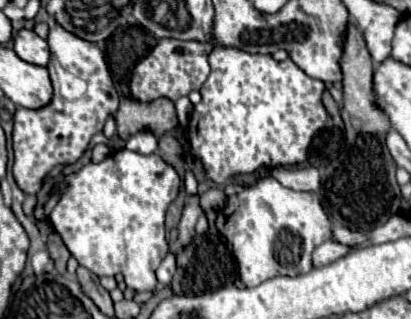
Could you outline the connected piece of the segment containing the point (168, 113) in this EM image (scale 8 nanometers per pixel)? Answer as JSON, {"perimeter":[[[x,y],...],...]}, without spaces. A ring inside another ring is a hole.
{"perimeter":[[[123,86],[123,96],[125,98],[121,98],[119,110],[115,114],[117,134],[123,140],[141,130],[149,130],[155,136],[163,136],[165,132],[177,126],[177,114],[171,100],[157,98],[149,104],[139,104],[125,94],[125,86]]]}

